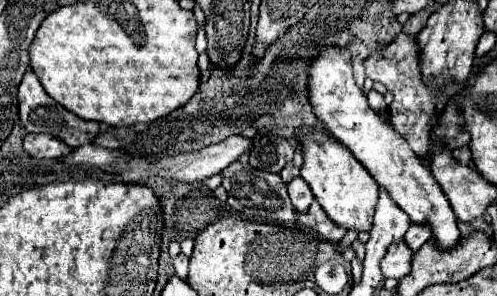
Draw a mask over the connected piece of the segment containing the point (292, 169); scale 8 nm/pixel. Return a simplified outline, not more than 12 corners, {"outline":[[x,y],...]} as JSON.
{"outline":[[301,145],[295,151],[293,161],[279,173],[283,183],[299,175],[303,165]]}

